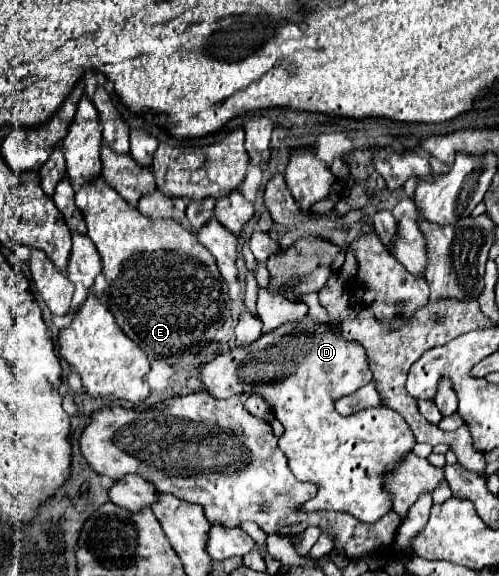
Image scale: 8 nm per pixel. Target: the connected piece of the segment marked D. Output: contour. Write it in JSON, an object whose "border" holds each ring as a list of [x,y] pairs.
{"border":[[[285,323],[285,325],[281,325],[281,327],[277,327],[277,329],[269,331],[269,333],[263,333],[263,335],[261,335],[257,341],[253,341],[253,343],[239,345],[239,347],[235,347],[235,349],[227,349],[227,347],[223,345],[217,353],[213,353],[213,357],[211,357],[207,363],[201,363],[201,365],[199,365],[199,371],[197,371],[197,373],[199,373],[199,381],[205,385],[205,391],[207,391],[209,395],[217,397],[217,399],[227,399],[227,397],[231,397],[231,395],[241,395],[241,393],[247,393],[247,395],[253,395],[253,393],[255,393],[255,395],[261,395],[261,397],[265,399],[265,403],[269,405],[269,409],[273,411],[273,415],[281,421],[281,425],[283,425],[283,429],[285,429],[285,433],[283,433],[281,439],[279,439],[279,449],[285,453],[293,475],[295,475],[299,481],[313,481],[313,483],[319,485],[319,493],[317,493],[311,501],[307,501],[307,503],[303,505],[307,513],[309,513],[309,511],[343,511],[343,513],[349,513],[349,515],[357,517],[359,521],[367,521],[367,523],[369,523],[369,521],[377,521],[379,517],[383,517],[383,515],[391,509],[391,497],[387,497],[387,493],[383,493],[383,483],[381,483],[383,469],[395,467],[395,465],[401,461],[401,457],[403,457],[407,451],[413,449],[415,439],[411,437],[411,429],[409,429],[409,425],[403,421],[403,417],[401,417],[399,413],[395,413],[395,411],[383,407],[383,405],[379,405],[379,407],[367,407],[367,409],[361,409],[361,411],[357,411],[357,413],[353,413],[353,415],[347,415],[347,417],[343,417],[343,415],[339,415],[339,413],[335,411],[335,405],[333,405],[335,399],[345,397],[345,395],[351,395],[353,391],[361,389],[363,385],[367,385],[367,383],[371,381],[371,371],[369,371],[369,361],[367,361],[365,349],[363,349],[357,341],[345,339],[343,333],[341,333],[341,325],[335,325],[335,323],[317,325],[317,323],[313,323],[313,329],[311,329],[311,331],[297,331],[297,323]]]}

